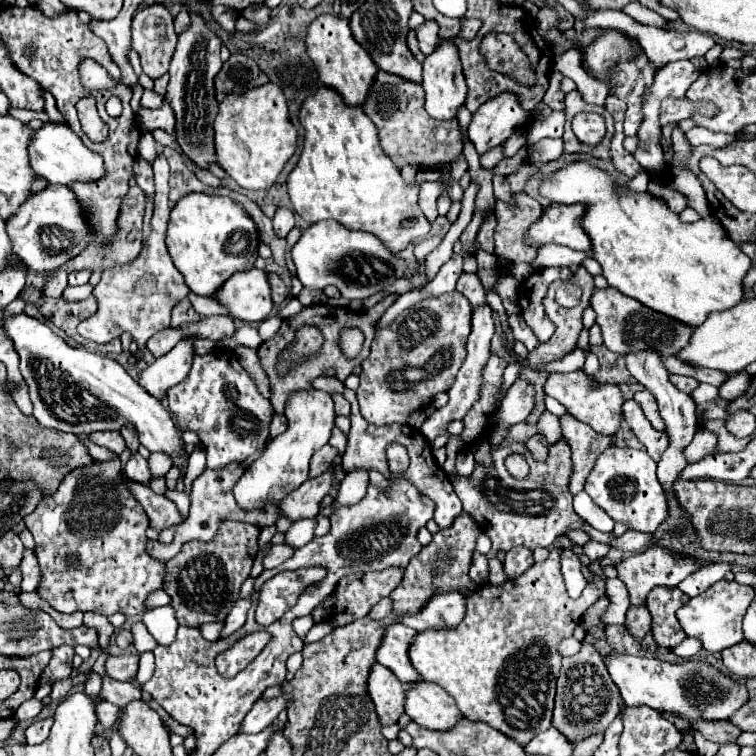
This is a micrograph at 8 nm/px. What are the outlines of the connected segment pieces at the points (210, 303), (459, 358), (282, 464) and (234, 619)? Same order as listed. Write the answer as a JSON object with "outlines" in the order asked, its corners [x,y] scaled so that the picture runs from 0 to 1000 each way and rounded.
{"outlines":[[[[249,389],[249,394],[251,394],[251,399],[254,399],[254,405],[257,405],[257,410],[265,415],[265,418],[304,418],[302,415],[302,410],[291,402],[291,399],[286,399],[286,397],[278,397],[278,394],[267,394],[267,392],[259,392],[259,389]]],[[[593,386],[585,392],[569,392],[558,399],[534,410],[516,431],[497,434],[497,444],[489,460],[489,471],[479,479],[476,511],[474,511],[474,534],[476,545],[489,561],[537,561],[540,550],[550,542],[561,542],[569,537],[571,526],[579,519],[595,516],[614,474],[616,474],[616,447],[622,442],[622,423],[624,423],[624,405],[608,386]]],[[[410,513],[410,516],[394,516],[381,524],[376,550],[381,553],[381,566],[368,579],[357,582],[352,595],[344,601],[341,608],[328,616],[325,627],[315,635],[310,646],[312,664],[323,675],[339,675],[352,667],[352,661],[362,661],[370,667],[370,661],[384,653],[384,648],[392,648],[399,638],[407,635],[407,614],[414,599],[434,586],[442,566],[442,532],[434,519]]],[[[328,765],[328,767],[320,772],[317,791],[315,791],[315,796],[310,799],[310,804],[302,810],[302,815],[299,815],[299,820],[296,820],[296,831],[294,831],[294,836],[291,836],[294,844],[310,839],[312,833],[317,833],[317,831],[323,828],[323,823],[325,823],[325,810],[328,810],[331,799],[333,799],[333,796],[331,796],[333,775],[336,775],[336,767],[333,767],[333,765]]]]}

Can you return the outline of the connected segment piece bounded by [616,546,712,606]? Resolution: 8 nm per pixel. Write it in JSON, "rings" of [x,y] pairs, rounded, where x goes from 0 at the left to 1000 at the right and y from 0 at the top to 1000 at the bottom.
{"rings":[[[865,722],[849,733],[841,733],[841,735],[833,735],[828,741],[823,741],[817,749],[815,749],[815,757],[817,757],[817,765],[828,772],[831,778],[831,788],[833,788],[833,799],[836,802],[849,802],[854,799],[854,788],[862,778],[868,775],[884,775],[884,778],[894,778],[907,762],[913,762],[915,757],[926,754],[929,749],[934,746],[942,746],[939,741],[926,741],[926,743],[918,743],[913,738],[899,738],[894,735],[889,728],[881,728],[881,725],[873,725],[873,722]]]}

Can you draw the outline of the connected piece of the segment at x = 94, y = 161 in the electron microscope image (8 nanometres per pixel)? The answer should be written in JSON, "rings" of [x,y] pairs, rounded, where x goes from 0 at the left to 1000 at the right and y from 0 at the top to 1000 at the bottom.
{"rings":[[[58,164],[50,175],[45,175],[42,190],[40,190],[40,209],[45,225],[58,233],[66,243],[79,243],[79,246],[93,246],[98,241],[127,241],[138,235],[138,212],[132,204],[124,204],[116,198],[108,185],[82,164]]]}

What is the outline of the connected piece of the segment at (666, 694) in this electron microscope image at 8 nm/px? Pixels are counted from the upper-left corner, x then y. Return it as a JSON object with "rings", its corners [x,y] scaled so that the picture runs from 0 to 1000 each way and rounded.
{"rings":[[[831,865],[802,868],[804,889],[820,913],[828,934],[857,934],[873,944],[892,944],[913,958],[921,952],[966,952],[966,947],[979,939],[989,926],[987,902],[976,902],[939,878],[923,873],[907,876],[876,876],[870,870],[841,870]]]}

